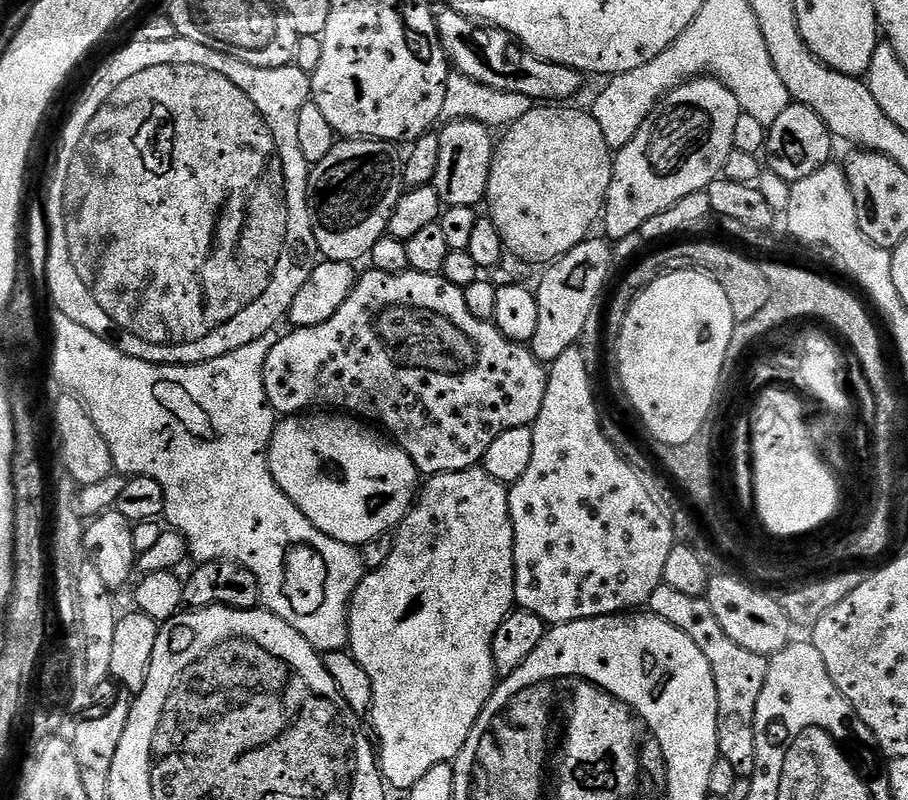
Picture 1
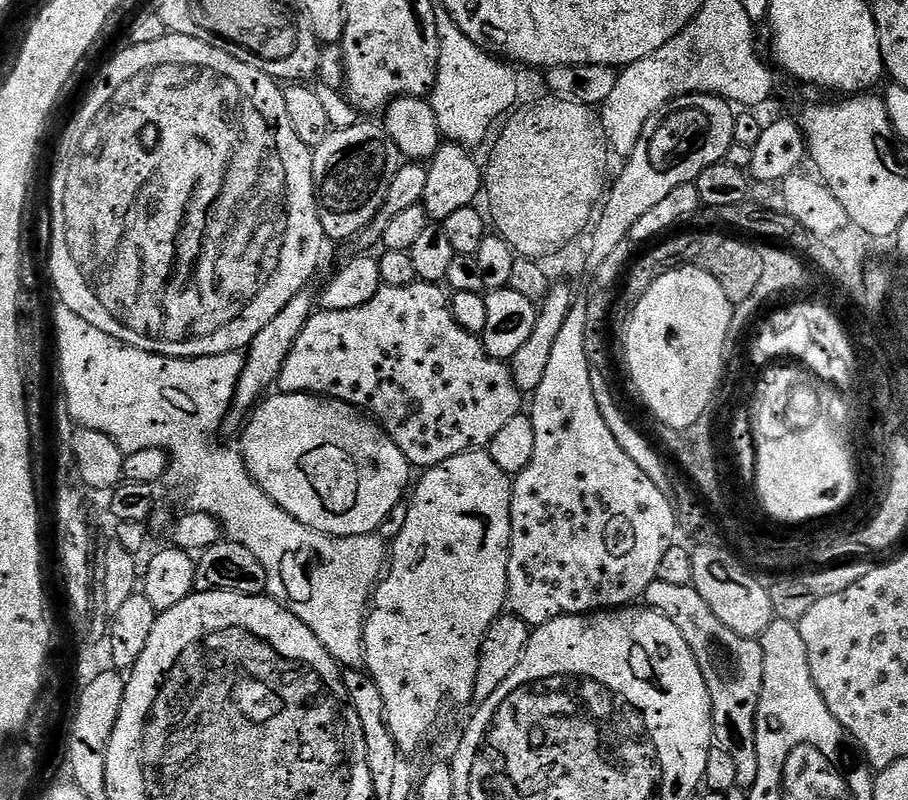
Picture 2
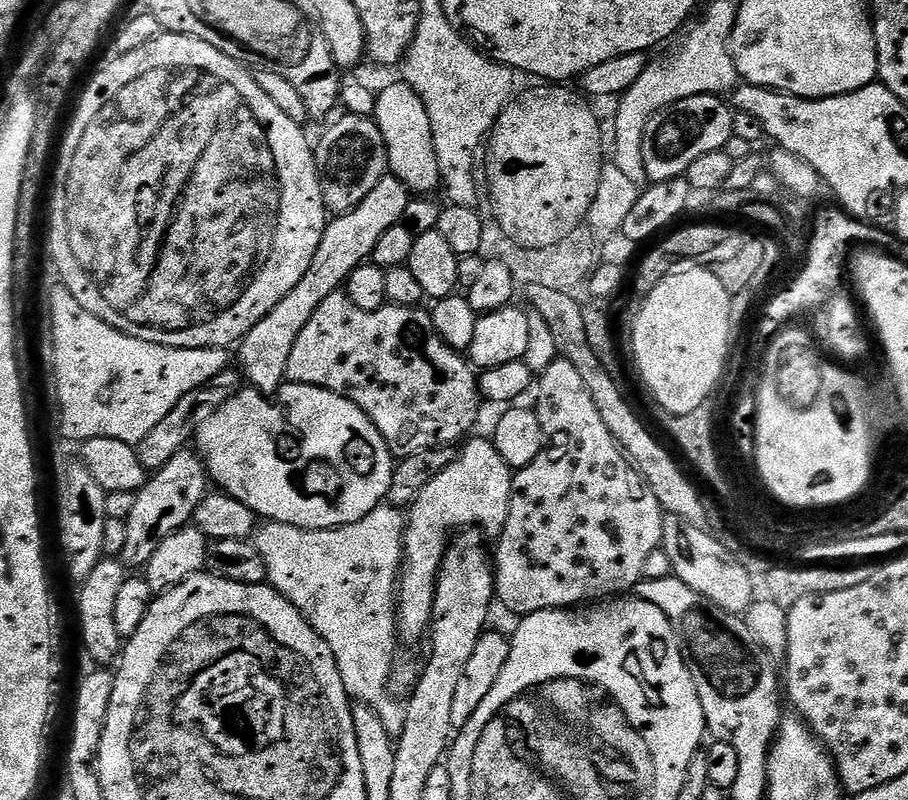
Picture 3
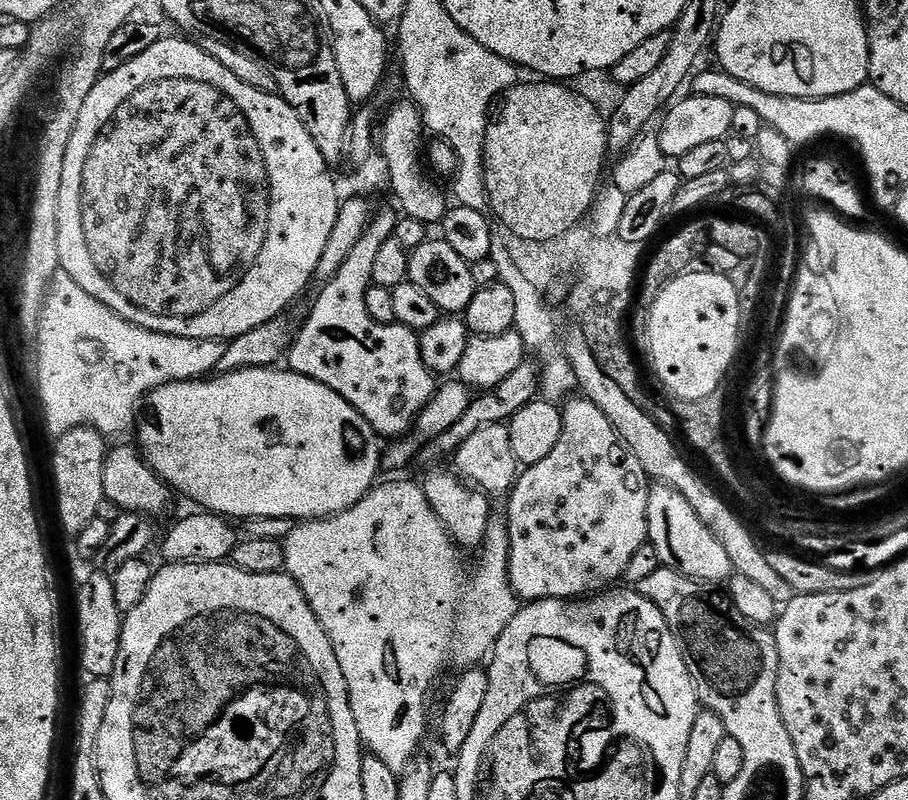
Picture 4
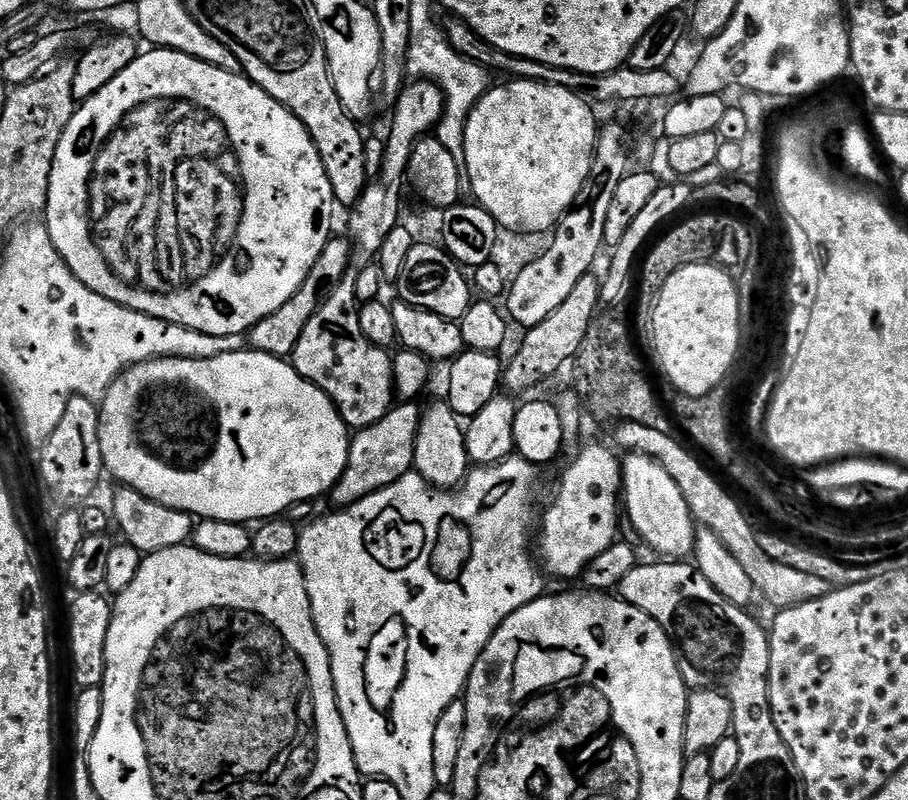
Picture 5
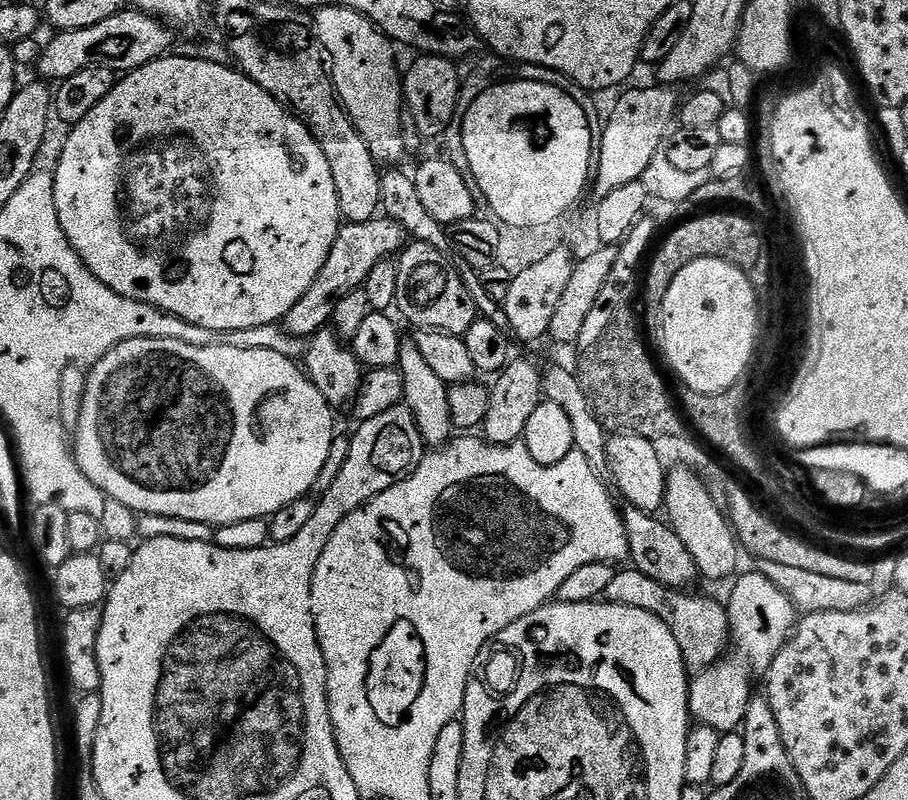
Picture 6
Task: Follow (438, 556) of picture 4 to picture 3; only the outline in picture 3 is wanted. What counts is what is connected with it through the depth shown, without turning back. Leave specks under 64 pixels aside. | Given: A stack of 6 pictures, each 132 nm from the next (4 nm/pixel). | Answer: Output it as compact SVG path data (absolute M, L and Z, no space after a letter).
M385 502L380 507L370 510L370 514L366 514L366 518L362 518L358 522L347 524L341 528L310 530L309 528L299 528L293 524L268 522L257 531L254 537L256 548L260 551L262 558L266 562L266 570L268 571L267 583L279 590L304 615L306 622L310 622L310 626L324 639L326 646L330 646L330 654L334 654L336 665L338 666L338 674L342 674L342 686L348 691L349 697L353 701L370 705L378 714L378 718L382 718L382 726L386 726L386 730L393 738L399 737L400 735L400 731L404 725L405 709L405 705L401 701L399 704L398 701L392 700L391 694L388 693L388 683L392 680L392 667L396 664L396 640L398 644L398 577L404 559L405 527L405 513L401 509L395 508Z

